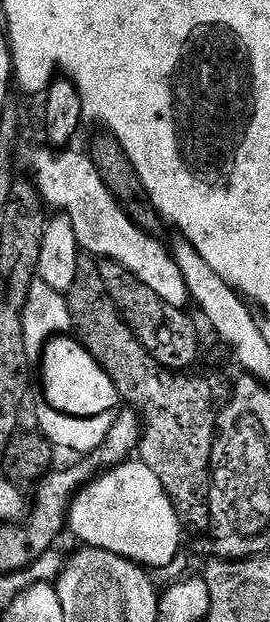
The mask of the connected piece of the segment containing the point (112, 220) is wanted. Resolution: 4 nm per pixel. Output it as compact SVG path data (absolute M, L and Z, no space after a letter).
M64 149L56 156L51 150L40 151L32 159L32 171L36 188L49 208L70 217L70 225L74 225L76 239L81 248L100 259L113 259L122 265L142 285L150 285L162 301L184 309L189 306L188 286L172 259L169 248L159 243L159 238L148 235L139 225L120 208L110 189L98 177L98 169L94 169L91 158L87 154L79 155L73 149Z

